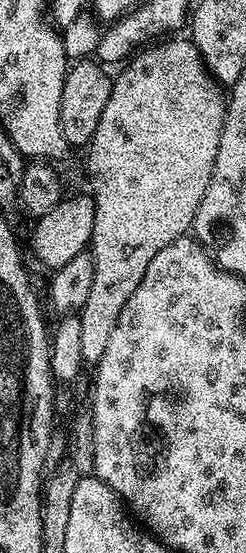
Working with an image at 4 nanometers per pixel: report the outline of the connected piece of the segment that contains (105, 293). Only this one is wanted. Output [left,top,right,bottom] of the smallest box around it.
[79,38,227,366]

